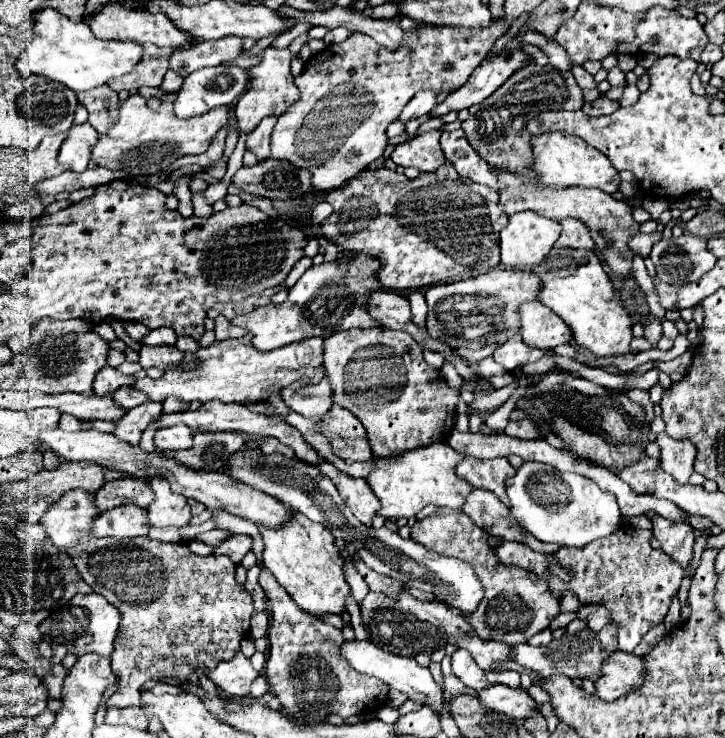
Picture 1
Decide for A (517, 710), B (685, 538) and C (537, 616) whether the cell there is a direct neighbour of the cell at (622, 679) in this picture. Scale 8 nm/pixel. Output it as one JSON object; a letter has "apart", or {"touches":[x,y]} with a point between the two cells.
{"A":"apart","B":"apart","C":"apart"}

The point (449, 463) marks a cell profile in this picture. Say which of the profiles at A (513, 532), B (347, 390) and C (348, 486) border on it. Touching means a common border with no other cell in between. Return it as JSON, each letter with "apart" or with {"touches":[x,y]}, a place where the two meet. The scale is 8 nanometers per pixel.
{"A":{"touches":[466,497]},"B":{"touches":[411,450]},"C":{"touches":[374,494]}}

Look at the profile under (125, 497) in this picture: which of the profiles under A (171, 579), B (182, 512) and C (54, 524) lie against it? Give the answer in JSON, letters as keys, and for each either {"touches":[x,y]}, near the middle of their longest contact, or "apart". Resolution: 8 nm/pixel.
{"A":"apart","B":{"touches":[151,493]},"C":{"touches":[94,502]}}

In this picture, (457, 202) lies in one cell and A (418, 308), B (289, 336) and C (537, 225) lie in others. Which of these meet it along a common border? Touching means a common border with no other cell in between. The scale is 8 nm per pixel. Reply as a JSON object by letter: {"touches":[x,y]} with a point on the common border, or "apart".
{"A":{"touches":[414,289]},"B":{"touches":[370,256]},"C":{"touches":[498,241]}}

